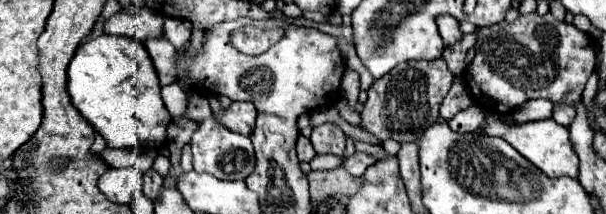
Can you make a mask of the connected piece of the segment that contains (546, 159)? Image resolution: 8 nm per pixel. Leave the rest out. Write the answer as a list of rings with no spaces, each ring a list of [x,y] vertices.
[[[544,119],[544,121],[528,121],[524,125],[508,125],[499,120],[491,120],[484,129],[484,135],[490,137],[501,137],[506,140],[514,149],[520,151],[530,163],[534,163],[538,169],[542,169],[548,177],[562,177],[578,175],[578,155],[570,143],[568,127],[556,123],[554,119]]]

